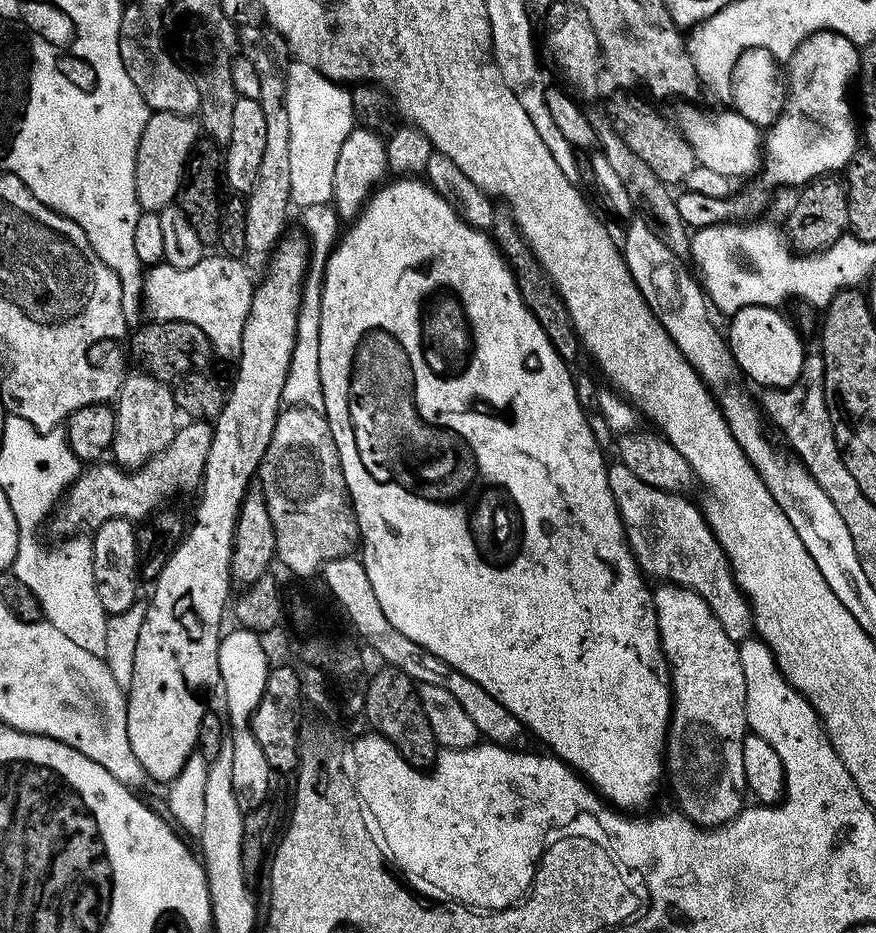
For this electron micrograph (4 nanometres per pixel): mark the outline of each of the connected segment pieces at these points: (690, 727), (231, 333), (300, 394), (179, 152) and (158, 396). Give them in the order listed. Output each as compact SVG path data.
M660 582L657 588L651 589L652 610L656 613L656 629L660 635L660 649L664 651L664 659L670 673L670 689L672 710L668 721L668 734L666 737L666 776L672 779L672 792L676 795L679 811L687 816L697 826L723 826L729 820L736 817L741 808L745 807L746 800L740 791L745 791L746 781L744 778L744 732L746 733L746 721L744 719L744 695L746 694L746 682L742 674L742 662L740 661L739 643L718 622L714 610L692 588L683 588L673 582Z
M208 254L190 269L174 269L165 262L149 267L144 277L142 304L148 307L152 320L185 320L198 326L212 343L217 357L235 362L240 359L242 326L254 291L249 269L240 260Z
M331 203L310 205L309 208L303 209L302 215L304 215L305 228L303 231L310 241L310 263L307 265L306 275L302 280L300 313L296 319L296 341L289 362L288 377L282 390L282 401L288 406L300 405L320 410L324 407L324 395L318 374L318 326L320 325L320 299L324 285L324 264L335 247L342 222Z
M153 111L148 117L146 126L140 135L138 150L136 151L136 197L141 209L145 212L159 212L160 209L171 205L180 188L180 180L184 177L184 169L193 155L202 129L192 116L182 116L178 112Z
M129 371L125 375L118 395L114 400L116 421L110 456L125 470L135 470L153 456L157 456L174 438L178 427L178 409L172 396L172 388L165 381L157 380L151 372Z

